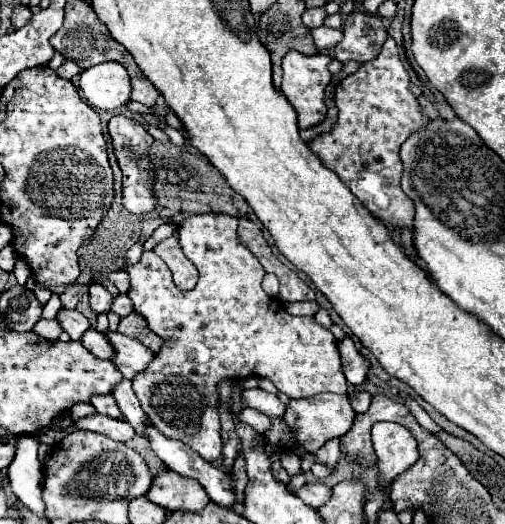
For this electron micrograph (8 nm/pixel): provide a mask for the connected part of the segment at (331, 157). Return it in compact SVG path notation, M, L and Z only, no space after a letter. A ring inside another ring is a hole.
M389 37L375 59L367 61L359 71L337 85L337 125L327 135L313 139L309 147L325 167L341 177L341 181L377 221L391 229L413 231L413 201L401 191L403 163L399 159L399 147L431 119L421 111L409 85L411 81L399 59L397 45Z

